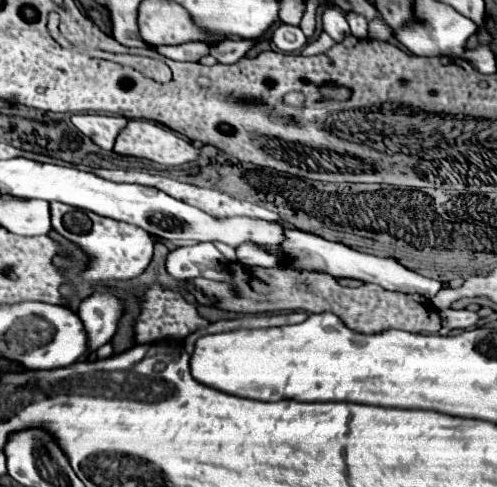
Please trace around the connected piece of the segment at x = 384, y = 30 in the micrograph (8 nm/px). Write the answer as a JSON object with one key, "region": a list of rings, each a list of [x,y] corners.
{"region":[[[374,19],[368,24],[369,38],[388,41],[392,34],[388,25],[380,19]]]}

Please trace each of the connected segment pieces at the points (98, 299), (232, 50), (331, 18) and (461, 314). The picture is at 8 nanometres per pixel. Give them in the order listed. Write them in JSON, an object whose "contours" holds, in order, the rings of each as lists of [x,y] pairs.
{"contours":[[[[98,289],[92,297],[88,297],[86,301],[82,301],[80,305],[80,319],[84,323],[86,335],[88,335],[88,351],[78,359],[78,361],[86,361],[98,347],[102,347],[104,343],[110,341],[110,337],[116,331],[116,323],[122,315],[122,303]]],[[[226,39],[224,43],[218,43],[210,47],[210,55],[224,65],[232,65],[238,59],[242,59],[250,49],[254,47],[254,41],[244,41],[244,39]]],[[[328,7],[322,15],[322,23],[324,23],[324,31],[336,41],[340,43],[346,35],[350,35],[350,27],[348,21],[344,17],[344,13],[336,7]]],[[[444,309],[440,313],[440,317],[442,317],[442,327],[448,327],[452,331],[454,329],[462,329],[462,331],[472,329],[476,325],[476,321],[478,321],[478,315],[474,311],[468,311],[468,309],[464,309],[464,311]]]]}

